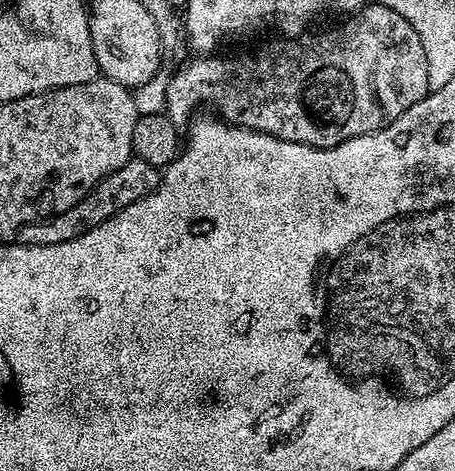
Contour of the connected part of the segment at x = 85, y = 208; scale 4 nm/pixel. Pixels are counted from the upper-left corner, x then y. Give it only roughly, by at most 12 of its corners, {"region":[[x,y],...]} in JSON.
{"region":[[132,157],[65,213],[21,225],[21,245],[61,245],[159,188]]}

